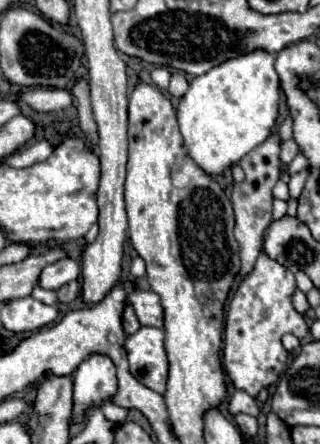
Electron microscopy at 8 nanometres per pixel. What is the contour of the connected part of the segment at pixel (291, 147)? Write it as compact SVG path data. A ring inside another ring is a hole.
M286 140L286 142L282 144L282 152L280 152L280 160L282 160L282 164L290 164L292 158L294 158L298 152L300 152L298 144L296 144L294 140Z

